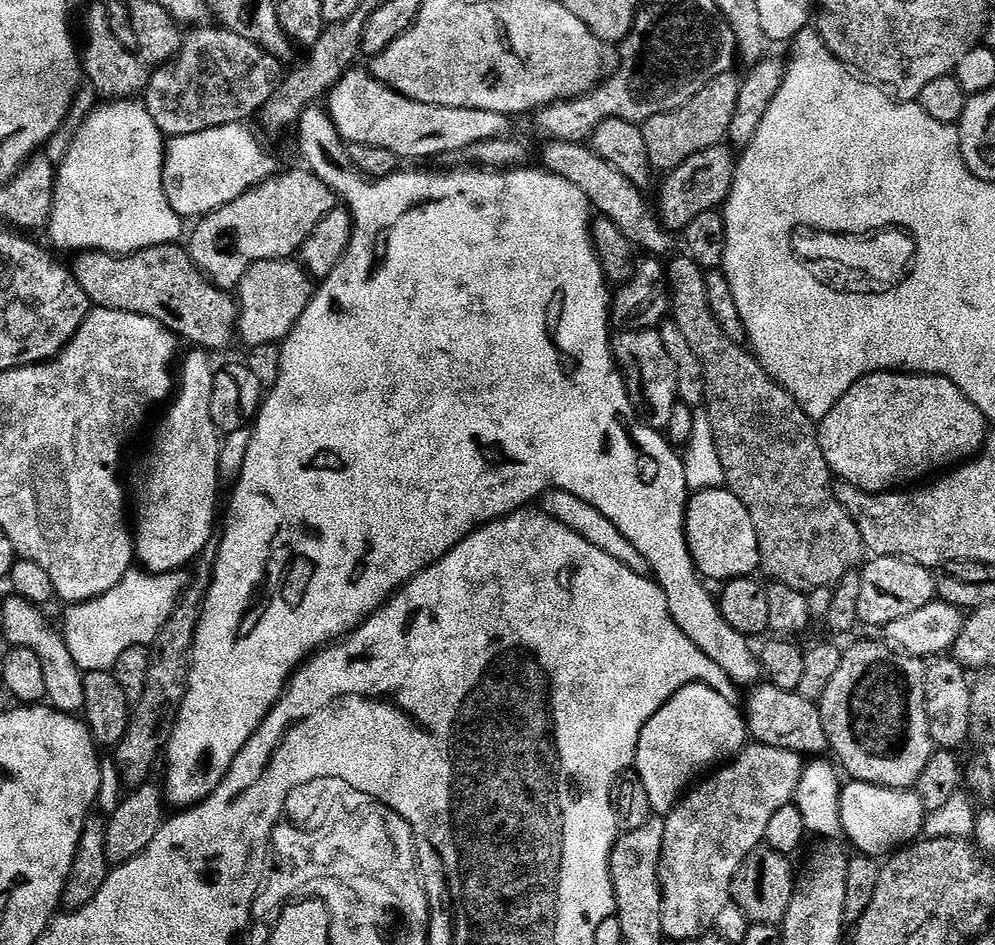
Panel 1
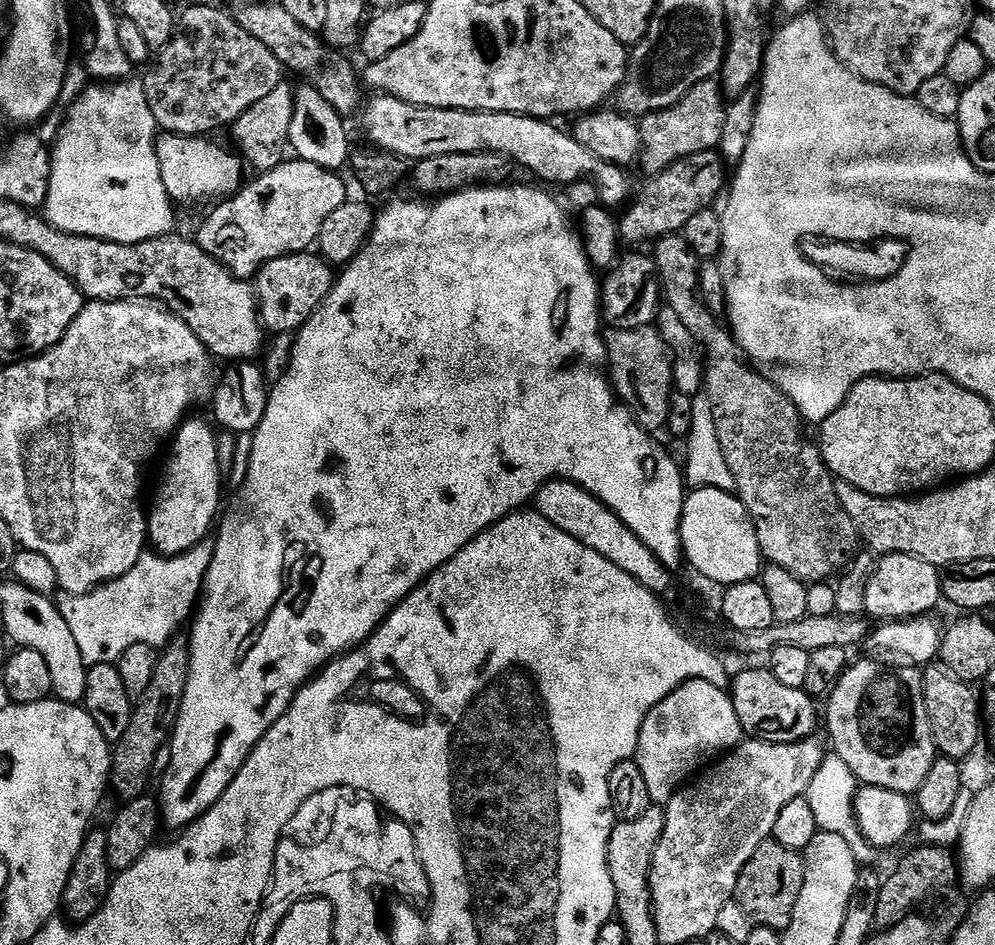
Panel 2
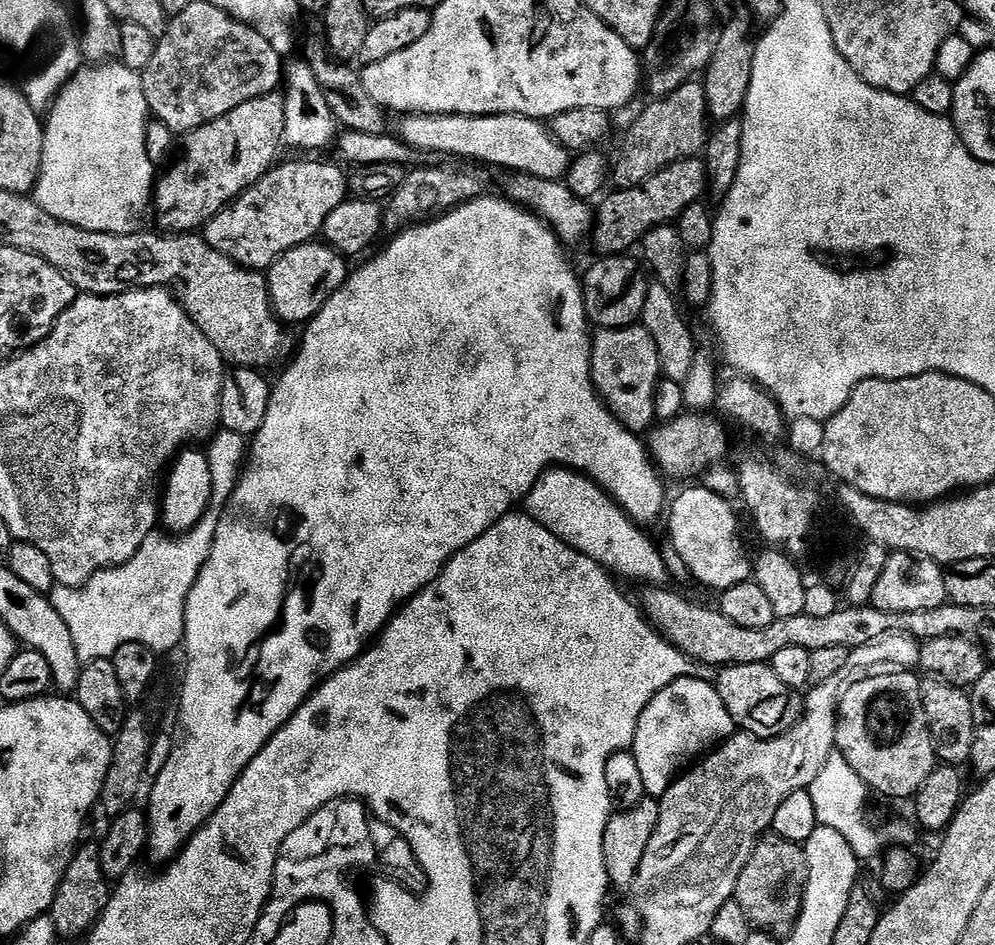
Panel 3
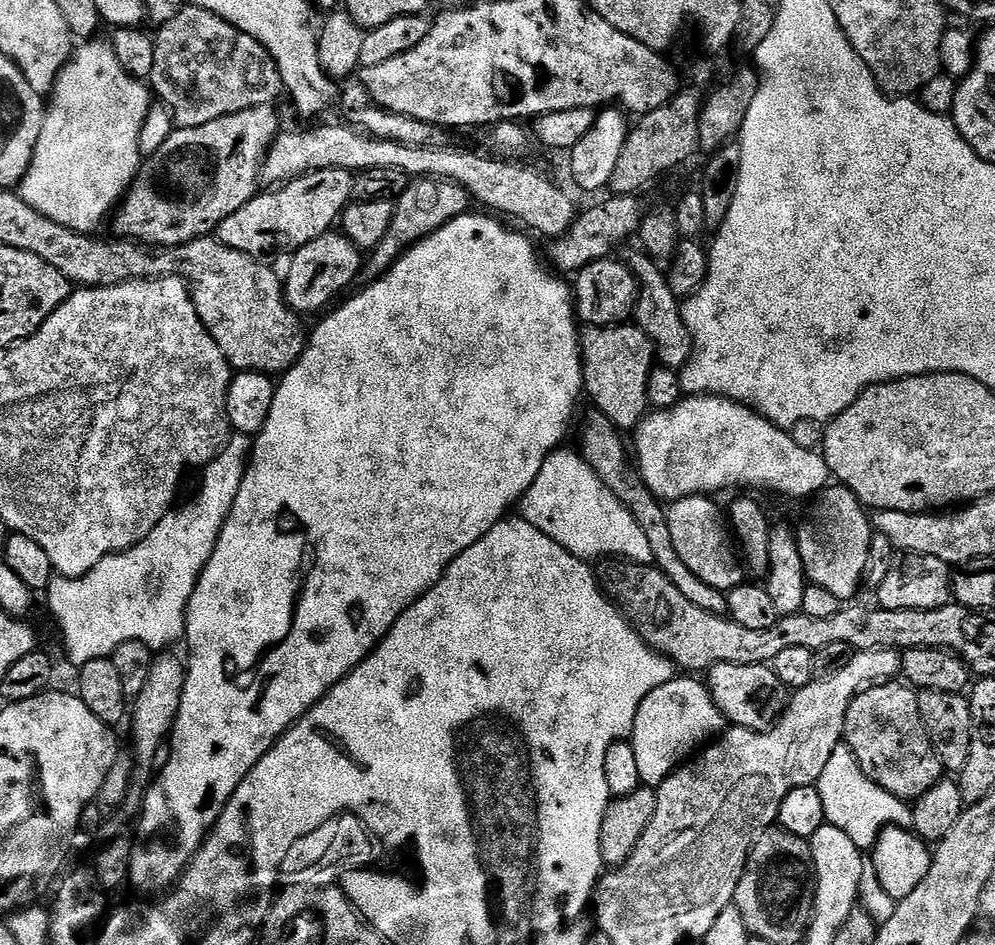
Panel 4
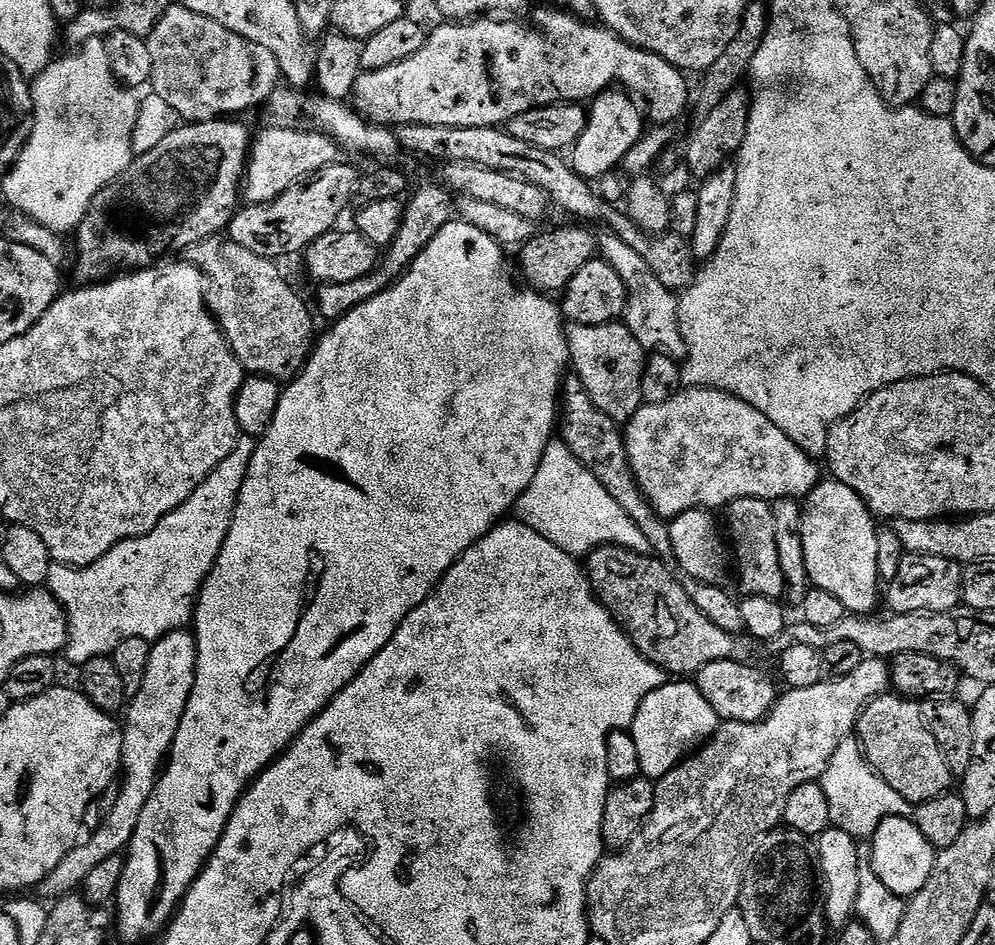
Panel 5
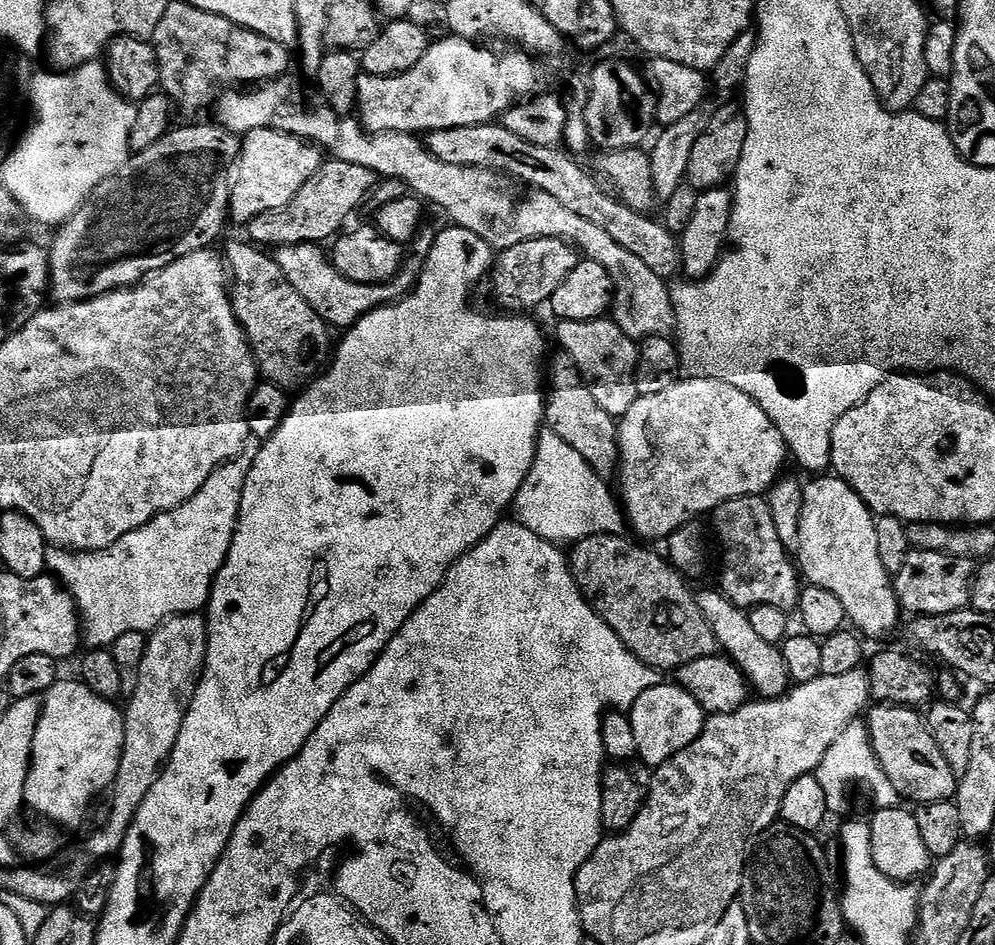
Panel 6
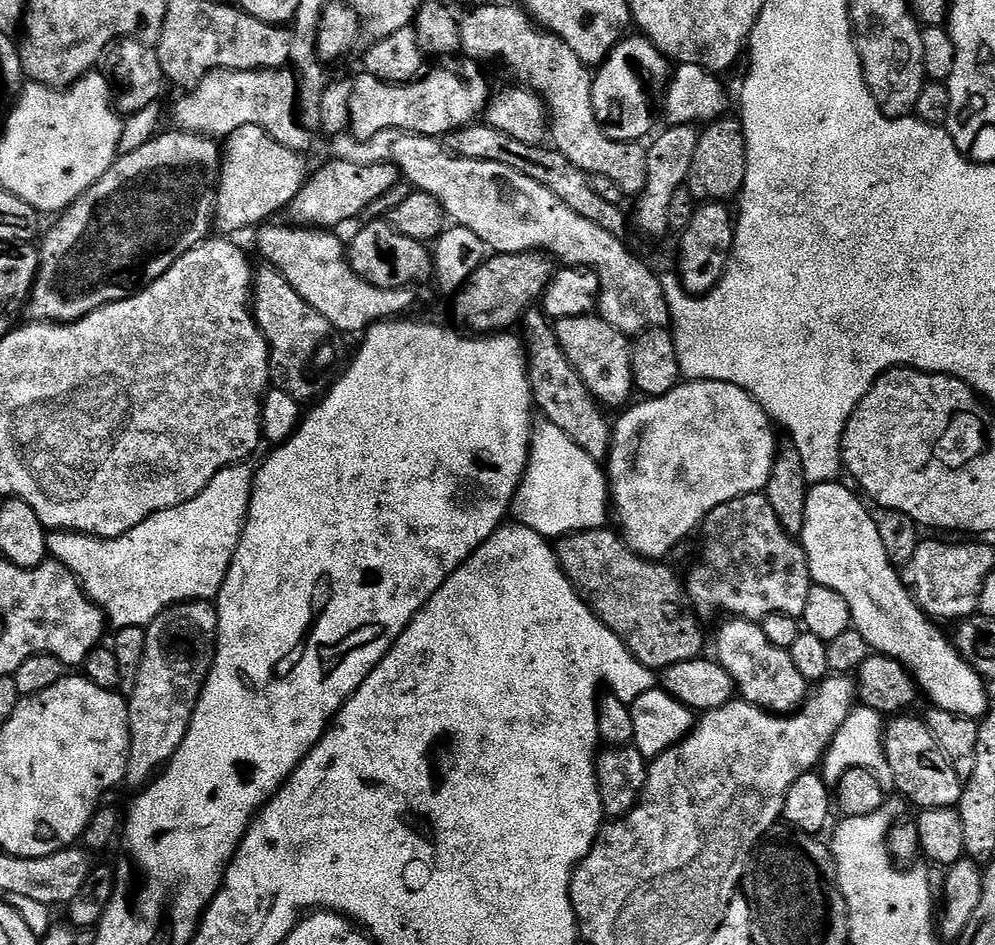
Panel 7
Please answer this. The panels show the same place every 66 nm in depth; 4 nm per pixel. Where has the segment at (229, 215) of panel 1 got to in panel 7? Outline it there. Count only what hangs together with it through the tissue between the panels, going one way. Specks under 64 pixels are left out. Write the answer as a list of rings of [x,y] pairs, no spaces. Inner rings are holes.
[[[329,159],[316,173],[304,181],[300,193],[292,199],[286,216],[293,225],[305,228],[339,229],[339,224],[364,216],[374,198],[382,198],[390,186],[398,183],[398,173],[393,164],[358,166],[355,162]]]

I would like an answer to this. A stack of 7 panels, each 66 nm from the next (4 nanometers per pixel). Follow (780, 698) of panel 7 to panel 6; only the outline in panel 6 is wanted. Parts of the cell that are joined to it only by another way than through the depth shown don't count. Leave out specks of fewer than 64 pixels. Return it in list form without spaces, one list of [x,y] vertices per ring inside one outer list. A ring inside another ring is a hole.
[[[719,590],[697,591],[695,597],[710,630],[714,630],[717,645],[722,649],[723,655],[740,667],[742,674],[748,679],[749,689],[757,697],[765,700],[777,700],[779,696],[783,696],[785,692],[789,691],[792,679],[790,670],[786,670],[786,662],[782,658],[780,648],[775,644],[765,642],[756,633],[754,626],[750,626],[748,612],[734,606],[734,602],[727,600],[724,593]]]

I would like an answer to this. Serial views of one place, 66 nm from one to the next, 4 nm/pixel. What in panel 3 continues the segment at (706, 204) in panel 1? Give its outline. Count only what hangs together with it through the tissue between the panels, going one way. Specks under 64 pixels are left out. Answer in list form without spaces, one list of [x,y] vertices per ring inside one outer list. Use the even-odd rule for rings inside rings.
[[[693,158],[682,162],[674,162],[674,166],[654,174],[654,178],[642,182],[637,188],[612,190],[612,193],[601,202],[600,208],[598,204],[595,209],[590,244],[597,248],[597,253],[600,256],[623,256],[631,253],[633,251],[632,247],[635,244],[637,247],[643,241],[647,232],[660,228],[663,224],[672,224],[679,220],[682,210],[701,203],[705,199],[704,196],[706,196],[707,192],[708,179],[706,178],[706,166],[703,159]]]

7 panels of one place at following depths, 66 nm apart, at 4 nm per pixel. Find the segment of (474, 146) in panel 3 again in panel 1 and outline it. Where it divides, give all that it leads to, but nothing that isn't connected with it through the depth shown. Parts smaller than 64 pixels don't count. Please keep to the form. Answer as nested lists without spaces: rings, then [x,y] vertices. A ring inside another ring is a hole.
[[[353,67],[332,88],[326,97],[326,111],[334,122],[338,134],[349,145],[365,144],[394,150],[401,161],[428,160],[450,154],[454,150],[466,150],[478,142],[509,135],[509,117],[494,110],[474,110],[438,106],[406,98],[393,88],[387,88],[381,80],[373,78],[371,71]],[[553,140],[545,143],[543,167],[549,172],[553,172],[558,178],[566,178],[571,187],[582,190],[585,198],[589,200],[591,207],[597,213],[606,218],[610,218],[610,222],[614,222],[614,226],[621,228],[626,234],[626,238],[637,249],[640,248],[641,253],[647,254],[652,258],[664,258],[673,251],[672,240],[673,233],[669,232],[660,222],[659,215],[655,211],[648,209],[648,204],[644,201],[645,193],[634,182],[630,182],[630,178],[626,178],[626,174],[618,174],[618,170],[614,166],[610,166],[610,162],[606,162],[602,158],[598,158],[598,154],[592,151],[587,143],[575,144],[574,142],[558,142]]]

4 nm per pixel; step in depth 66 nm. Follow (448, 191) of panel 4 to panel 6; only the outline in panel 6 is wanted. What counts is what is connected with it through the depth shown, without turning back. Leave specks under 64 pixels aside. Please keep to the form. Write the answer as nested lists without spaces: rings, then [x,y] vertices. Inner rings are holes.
[[[421,227],[419,234],[412,239],[410,251],[404,263],[400,265],[399,274],[393,280],[382,284],[350,282],[350,278],[343,276],[332,265],[329,253],[325,249],[323,252],[320,249],[323,247],[319,243],[285,244],[275,249],[274,259],[278,262],[282,274],[286,274],[290,286],[294,286],[294,290],[298,290],[298,294],[302,294],[306,302],[310,302],[310,306],[320,315],[325,324],[333,329],[347,330],[374,309],[381,308],[384,304],[395,304],[397,300],[415,289],[416,281],[420,279],[420,271],[424,269],[430,250],[434,250],[438,242],[438,232],[428,227]]]

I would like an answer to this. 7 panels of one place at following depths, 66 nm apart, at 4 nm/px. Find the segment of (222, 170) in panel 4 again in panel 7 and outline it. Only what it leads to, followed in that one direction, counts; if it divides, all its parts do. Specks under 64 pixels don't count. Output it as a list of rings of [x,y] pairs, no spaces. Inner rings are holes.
[[[161,131],[152,140],[132,153],[117,155],[116,160],[110,166],[110,170],[106,170],[106,174],[102,174],[102,178],[98,178],[98,182],[94,182],[94,186],[90,186],[90,190],[83,192],[70,207],[59,213],[57,220],[60,221],[49,230],[48,237],[46,237],[46,232],[43,237],[43,240],[45,239],[44,245],[41,243],[38,248],[40,265],[36,271],[36,280],[32,284],[32,295],[29,296],[26,305],[27,315],[32,315],[29,317],[33,321],[69,324],[75,320],[80,320],[86,314],[90,314],[102,306],[125,300],[128,296],[140,291],[141,288],[154,283],[158,278],[162,278],[162,274],[166,274],[166,270],[170,270],[170,266],[174,266],[174,262],[178,262],[178,258],[182,258],[182,254],[194,250],[199,244],[203,244],[205,240],[209,239],[216,219],[216,185],[220,182],[221,145],[215,139],[207,136],[197,136],[194,132],[171,131]]]

